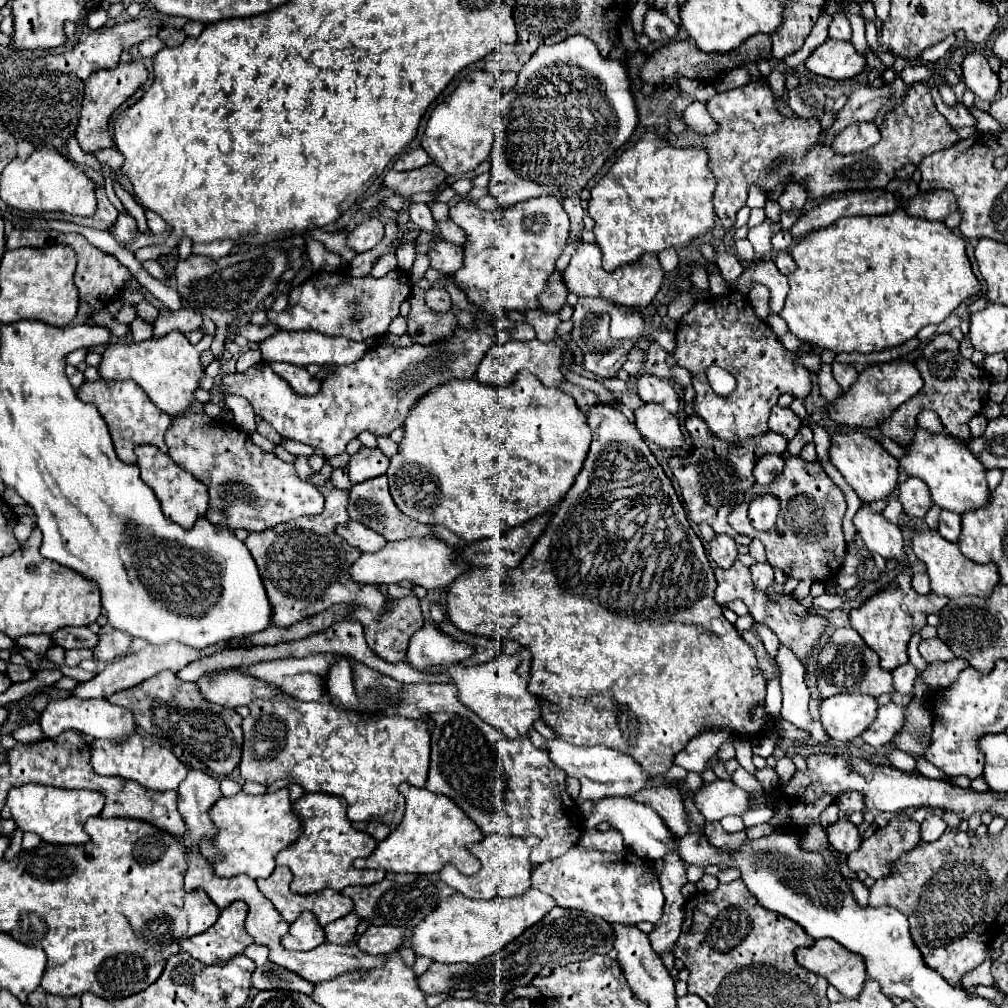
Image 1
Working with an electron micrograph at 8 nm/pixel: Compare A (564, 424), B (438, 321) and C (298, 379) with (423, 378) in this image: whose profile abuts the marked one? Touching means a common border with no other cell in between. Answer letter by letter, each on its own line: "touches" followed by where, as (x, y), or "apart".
A: touches (432, 389)
B: touches (438, 341)
C: touches (290, 385)

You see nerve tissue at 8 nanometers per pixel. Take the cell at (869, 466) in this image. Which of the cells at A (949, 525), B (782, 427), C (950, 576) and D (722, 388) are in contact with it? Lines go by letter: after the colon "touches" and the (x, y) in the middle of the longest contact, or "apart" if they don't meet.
A: apart
B: apart
C: apart
D: apart

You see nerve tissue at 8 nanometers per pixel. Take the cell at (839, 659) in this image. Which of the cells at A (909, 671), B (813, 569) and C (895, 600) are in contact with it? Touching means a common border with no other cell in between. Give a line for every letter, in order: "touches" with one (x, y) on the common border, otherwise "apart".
A: touches (892, 680)
B: apart
C: touches (869, 647)

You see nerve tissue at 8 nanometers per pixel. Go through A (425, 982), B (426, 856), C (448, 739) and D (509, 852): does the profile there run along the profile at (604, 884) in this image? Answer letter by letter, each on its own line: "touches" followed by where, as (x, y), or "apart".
A: touches (585, 911)
B: apart
C: touches (557, 856)
D: touches (530, 877)

